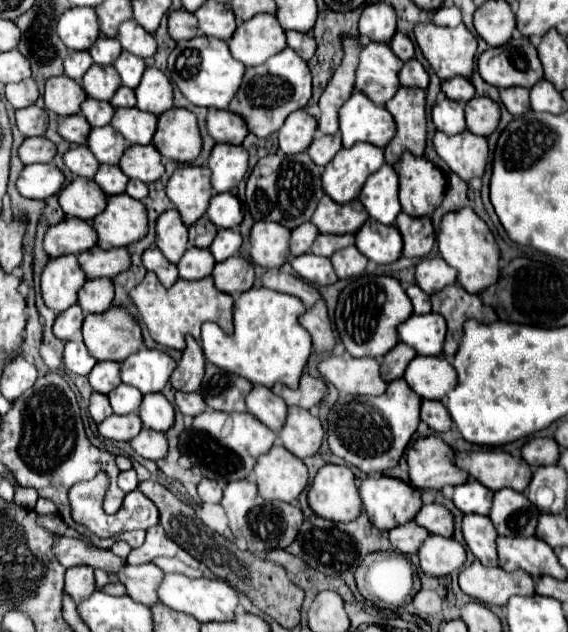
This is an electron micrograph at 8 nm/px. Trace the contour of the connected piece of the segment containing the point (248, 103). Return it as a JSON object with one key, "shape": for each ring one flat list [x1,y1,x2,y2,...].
{"shape":[[285,48,279,54,271,56,267,62,253,68,245,68,243,82,233,100,229,102,229,112,239,114,245,120,251,134,255,134,257,138,267,138,283,126,285,118,291,112,305,108,309,98,311,72,307,68,307,62,299,58,291,48]]}

